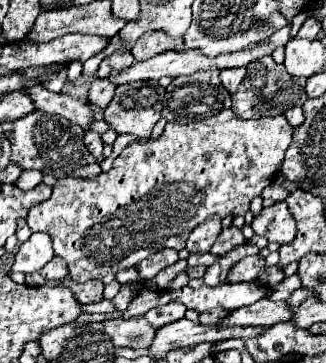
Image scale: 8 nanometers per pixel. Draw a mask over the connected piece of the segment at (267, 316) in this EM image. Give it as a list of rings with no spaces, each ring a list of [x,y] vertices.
[[[268,297],[260,299],[254,305],[248,307],[240,307],[236,311],[230,313],[230,317],[226,317],[220,327],[232,327],[232,325],[274,325],[274,323],[282,323],[282,321],[290,321],[292,319],[292,307],[286,301],[270,301]]]

